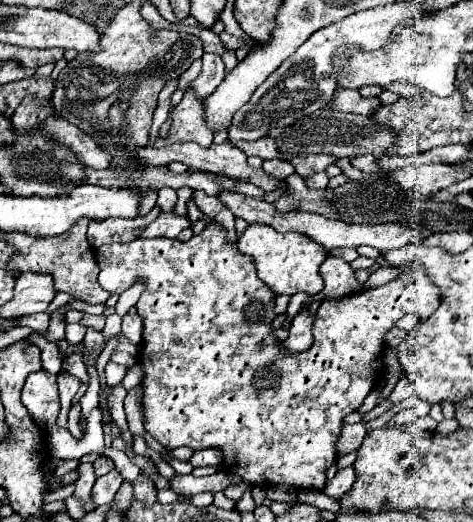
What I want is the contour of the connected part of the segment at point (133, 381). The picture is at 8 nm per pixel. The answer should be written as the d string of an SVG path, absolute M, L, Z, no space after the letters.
M137 363L133 367L129 368L125 378L123 378L123 386L125 386L126 390L131 390L131 388L135 388L135 386L139 386L141 384L141 380L144 377L144 369L140 363Z

